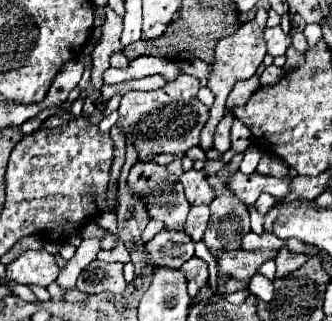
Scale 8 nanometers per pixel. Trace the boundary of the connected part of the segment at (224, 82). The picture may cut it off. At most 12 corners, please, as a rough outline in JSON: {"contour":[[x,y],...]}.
{"contour":[[254,18],[214,50],[208,88],[216,94],[200,146],[212,148],[232,86],[254,76],[266,54],[266,18]]}

